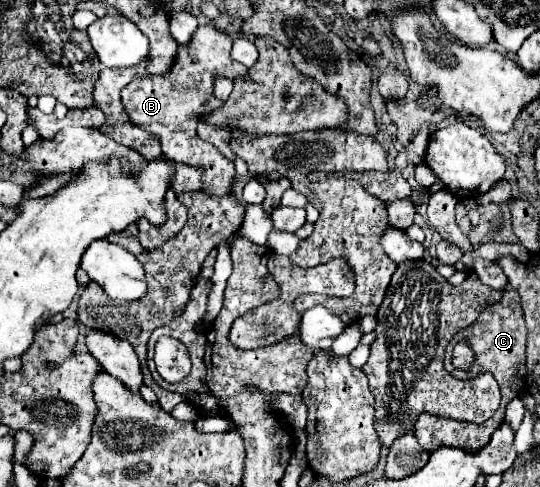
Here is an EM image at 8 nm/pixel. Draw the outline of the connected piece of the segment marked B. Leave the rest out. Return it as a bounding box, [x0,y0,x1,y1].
[121,24,245,194]

